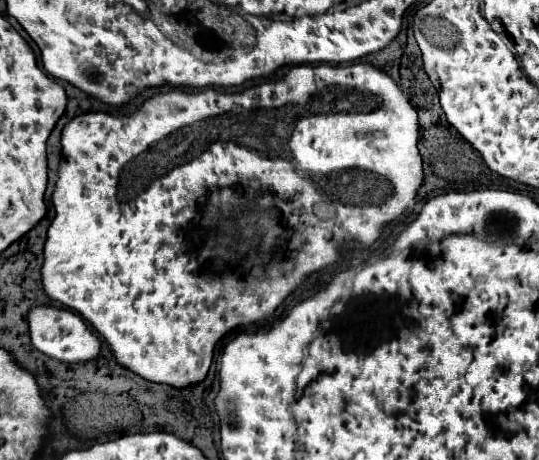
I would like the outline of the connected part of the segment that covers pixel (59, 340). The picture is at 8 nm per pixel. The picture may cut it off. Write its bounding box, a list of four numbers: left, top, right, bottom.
[29,306,101,364]

